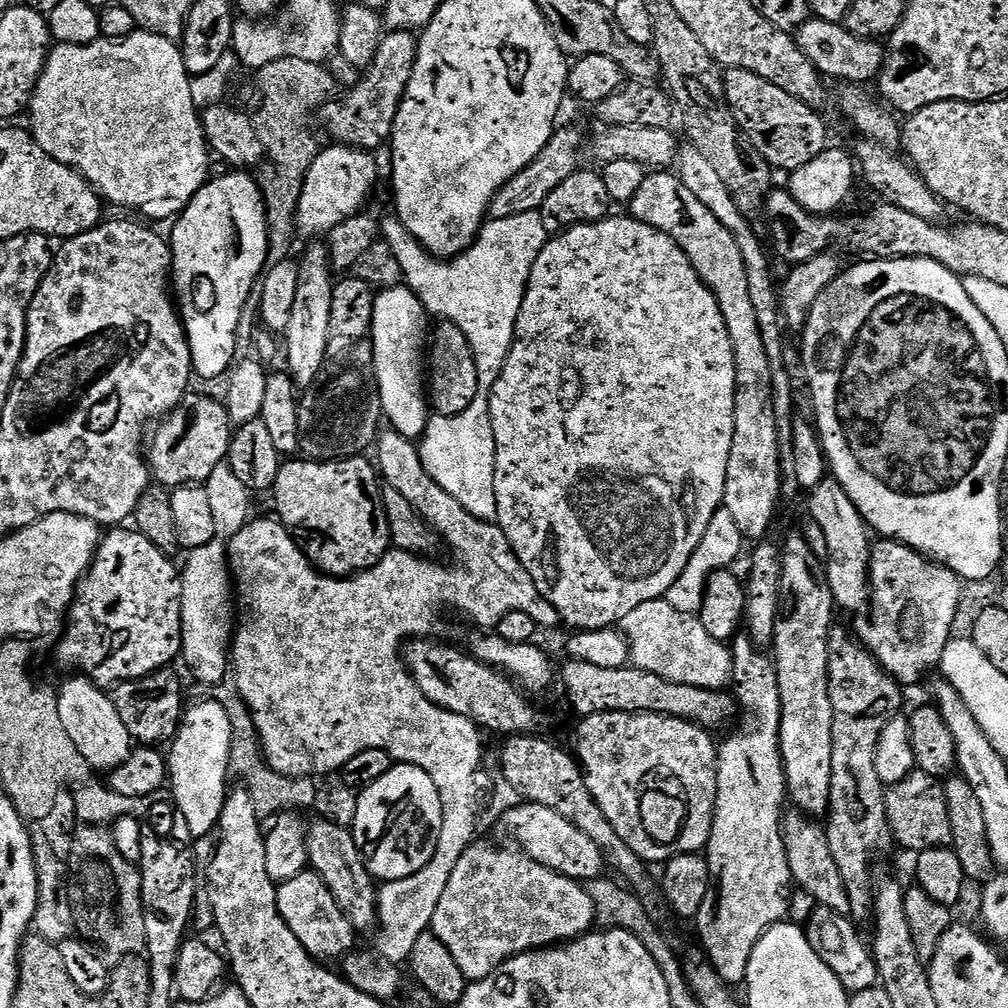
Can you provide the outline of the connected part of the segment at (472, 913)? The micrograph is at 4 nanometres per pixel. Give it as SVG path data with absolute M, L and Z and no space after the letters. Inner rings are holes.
M472 843L466 854L462 854L458 866L454 866L454 874L450 874L450 882L438 902L438 910L434 910L430 929L450 950L451 957L468 982L486 978L512 956L520 956L533 948L547 948L576 940L593 931L596 907L581 881L566 878L534 862L515 847L495 848L492 844L480 843Z

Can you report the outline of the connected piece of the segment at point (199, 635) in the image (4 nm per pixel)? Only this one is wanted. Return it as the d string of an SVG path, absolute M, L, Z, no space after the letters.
M216 537L205 546L191 549L182 566L182 642L181 659L202 684L214 686L230 672L230 641L234 632L236 608L234 582L228 565L227 541Z

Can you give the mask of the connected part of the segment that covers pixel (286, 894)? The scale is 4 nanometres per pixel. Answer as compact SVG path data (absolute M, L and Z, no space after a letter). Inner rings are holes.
M311 870L299 872L285 884L279 885L276 890L276 905L278 914L282 914L286 926L290 926L294 938L298 938L298 942L302 942L305 950L315 956L317 961L332 962L328 960L336 959L339 961L357 947L356 929L352 927L338 902L334 902L334 894L330 894L326 882L316 872Z

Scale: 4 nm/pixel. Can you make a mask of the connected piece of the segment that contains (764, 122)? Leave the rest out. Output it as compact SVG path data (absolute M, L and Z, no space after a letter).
M730 68L724 72L724 93L736 123L773 169L785 168L788 174L797 172L829 147L828 128L820 117L823 115L786 94L786 90L774 86L774 82L766 82L766 78L758 78L758 74L750 74L741 68Z

